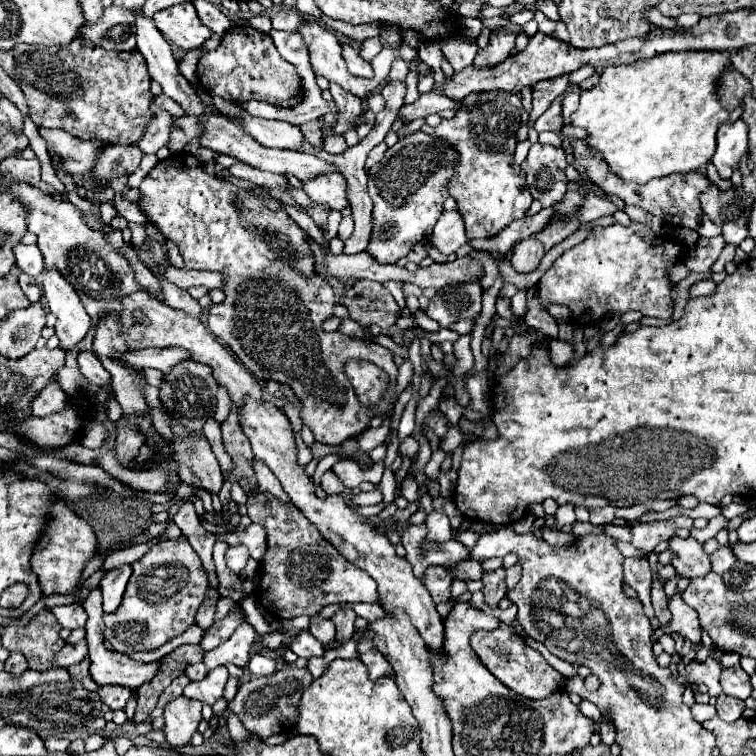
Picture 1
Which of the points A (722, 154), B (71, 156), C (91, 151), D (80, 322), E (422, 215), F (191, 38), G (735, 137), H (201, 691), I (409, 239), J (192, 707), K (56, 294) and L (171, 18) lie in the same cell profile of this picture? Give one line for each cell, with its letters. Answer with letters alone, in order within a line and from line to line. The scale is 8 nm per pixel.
A G
B C
D K
E I
F L
H
J

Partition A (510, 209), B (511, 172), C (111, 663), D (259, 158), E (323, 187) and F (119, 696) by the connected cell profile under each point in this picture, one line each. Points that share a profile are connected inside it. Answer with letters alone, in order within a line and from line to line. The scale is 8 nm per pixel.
A B
C
D
E
F

